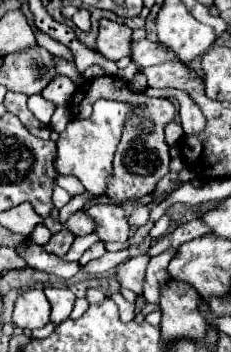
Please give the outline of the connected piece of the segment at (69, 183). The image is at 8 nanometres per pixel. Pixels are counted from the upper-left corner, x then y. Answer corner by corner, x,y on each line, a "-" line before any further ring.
58,176
56,178
56,184
60,184
72,198
78,196
78,190
84,190
84,186
78,182
78,178
74,176

